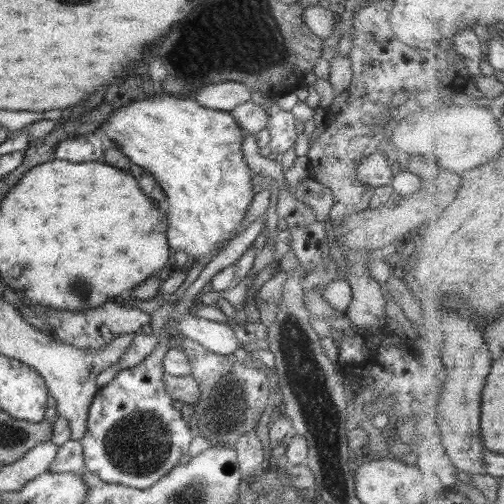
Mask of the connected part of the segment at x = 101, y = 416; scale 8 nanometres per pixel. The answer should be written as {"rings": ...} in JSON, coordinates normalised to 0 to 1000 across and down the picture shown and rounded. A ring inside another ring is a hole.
{"rings":[[[321,657],[319,673],[304,696],[278,720],[262,730],[242,732],[228,748],[192,772],[183,800],[177,804],[169,841],[171,861],[161,871],[167,923],[177,937],[212,960],[242,960],[272,972],[296,968],[315,948],[327,944],[347,923],[353,909],[373,897],[381,863],[359,827],[359,815],[347,813],[341,790],[327,778],[321,712],[339,683],[339,667]]]}

